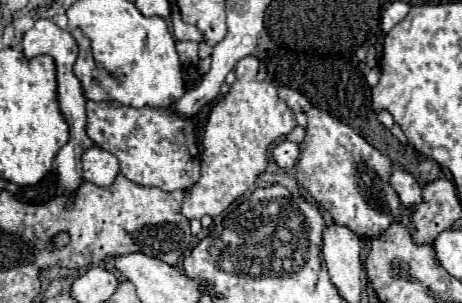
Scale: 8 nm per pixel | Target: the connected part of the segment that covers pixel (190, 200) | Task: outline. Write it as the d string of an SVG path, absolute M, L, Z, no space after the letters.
M248 55L236 63L238 81L230 91L214 103L204 141L202 141L202 177L186 193L182 213L188 219L202 219L204 215L218 217L230 203L252 189L256 177L268 167L270 143L286 137L294 129L294 113L276 95L276 85L256 81L258 57Z

